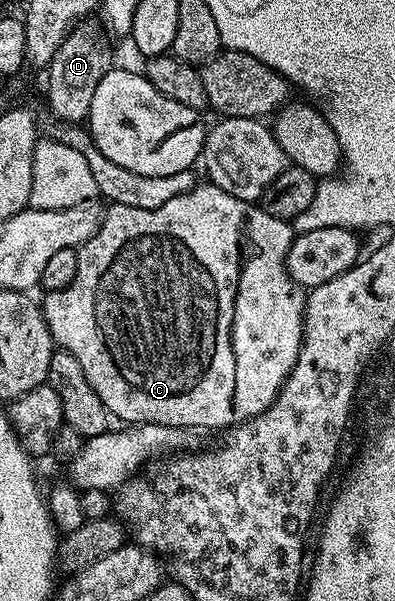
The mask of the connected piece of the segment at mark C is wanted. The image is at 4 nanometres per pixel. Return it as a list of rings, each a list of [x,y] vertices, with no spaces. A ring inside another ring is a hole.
[[[197,184],[187,194],[179,194],[173,200],[168,200],[159,208],[131,208],[124,204],[110,205],[101,215],[101,227],[91,236],[91,240],[81,243],[78,271],[69,286],[61,290],[50,290],[44,295],[45,302],[40,303],[41,313],[45,316],[45,323],[51,332],[54,343],[60,349],[71,352],[79,365],[83,367],[83,376],[87,376],[87,384],[99,392],[105,407],[109,409],[114,419],[122,418],[125,424],[153,423],[155,425],[202,426],[205,430],[224,431],[231,426],[238,426],[241,422],[259,416],[277,399],[282,384],[287,380],[291,368],[301,350],[301,327],[303,325],[304,297],[299,293],[293,294],[295,284],[289,279],[285,267],[285,257],[291,248],[295,231],[286,219],[271,216],[262,210],[260,205],[249,204],[231,196],[231,192],[223,192],[223,188],[212,184]],[[246,251],[273,251],[277,255],[277,306],[269,302],[269,306],[261,306],[261,310],[253,310],[253,318],[265,318],[265,322],[273,322],[277,318],[277,370],[237,370],[233,366],[233,350],[229,350],[229,322],[233,322],[233,306],[215,306],[215,262],[223,258],[229,260],[231,254],[246,254]]]

